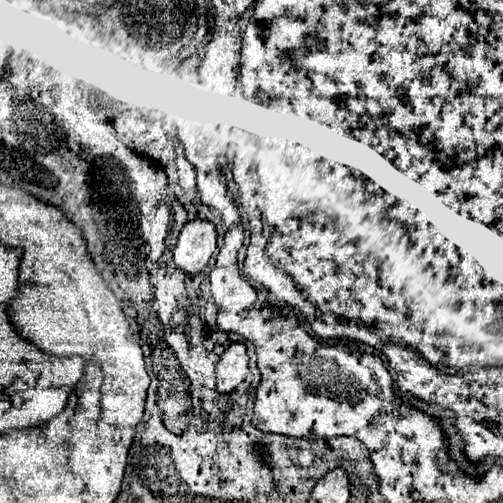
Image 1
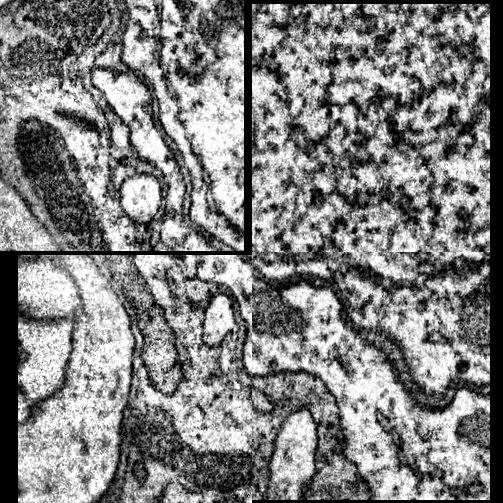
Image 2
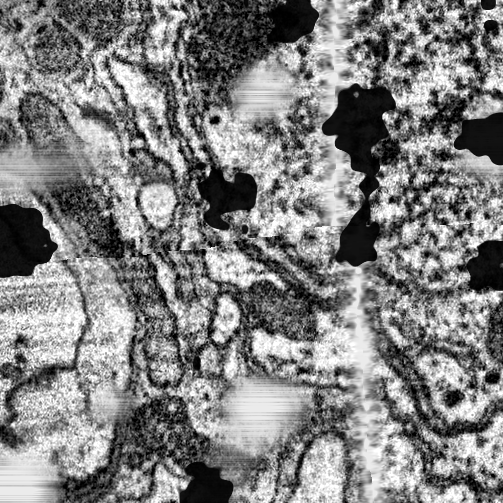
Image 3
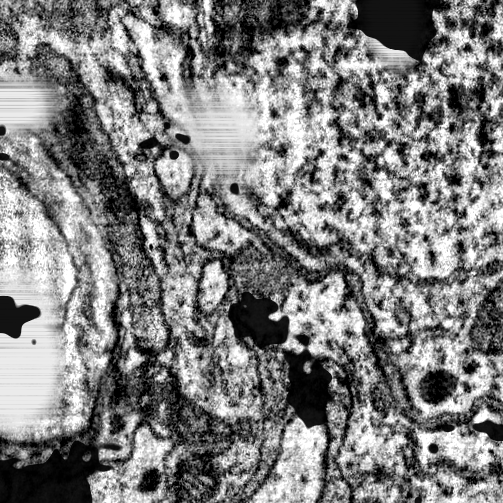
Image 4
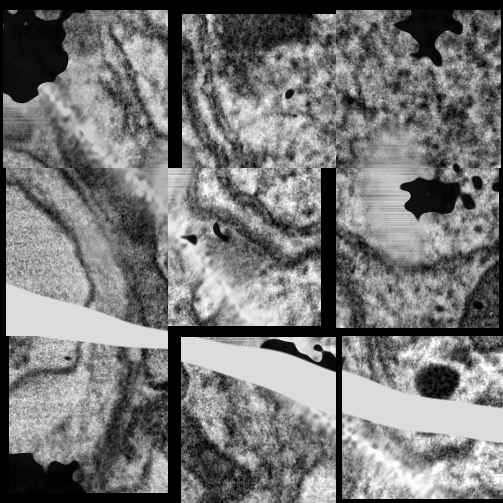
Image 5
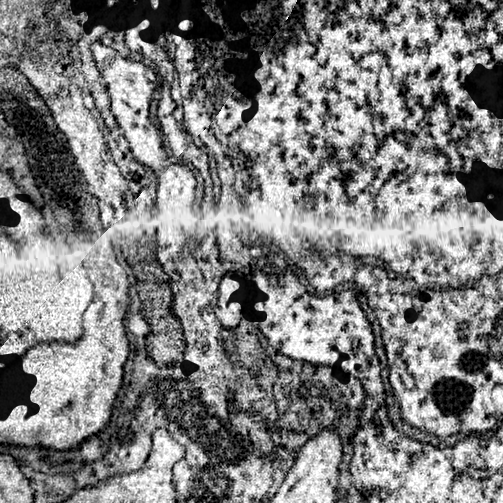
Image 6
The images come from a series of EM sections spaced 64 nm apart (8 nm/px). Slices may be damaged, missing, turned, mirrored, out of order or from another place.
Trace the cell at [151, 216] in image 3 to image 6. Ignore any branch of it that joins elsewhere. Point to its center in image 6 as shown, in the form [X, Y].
[176, 186]

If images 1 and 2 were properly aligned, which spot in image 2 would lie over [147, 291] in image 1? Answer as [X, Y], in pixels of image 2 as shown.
[99, 244]

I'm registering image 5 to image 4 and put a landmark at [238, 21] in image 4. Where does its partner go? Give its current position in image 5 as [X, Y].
[241, 32]

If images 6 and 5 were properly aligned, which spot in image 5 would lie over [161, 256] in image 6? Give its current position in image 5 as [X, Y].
[159, 260]

